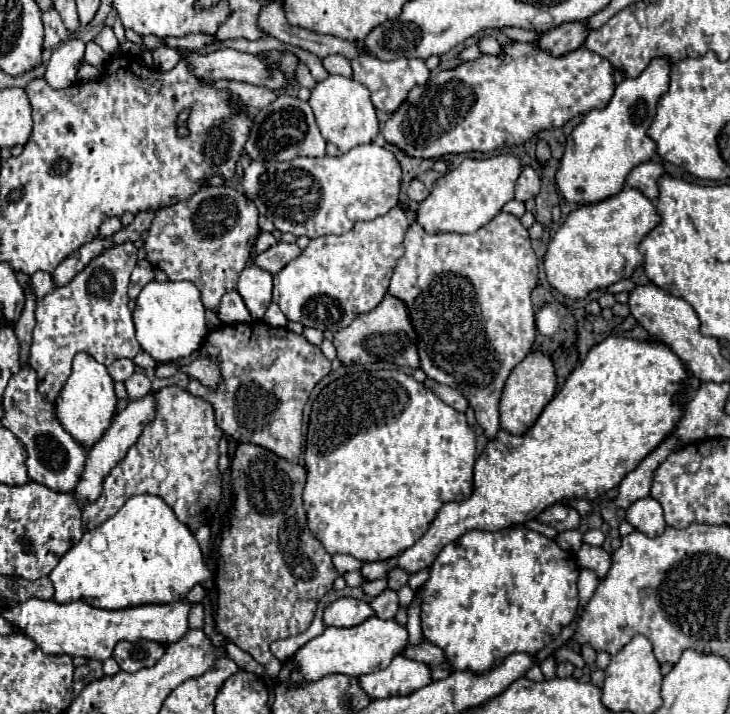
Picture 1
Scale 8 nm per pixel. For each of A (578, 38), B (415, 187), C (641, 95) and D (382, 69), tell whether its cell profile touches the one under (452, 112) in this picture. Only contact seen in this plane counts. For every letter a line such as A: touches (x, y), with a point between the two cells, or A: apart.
A: touches (552, 53)
B: apart
C: touches (606, 105)
D: touches (409, 92)

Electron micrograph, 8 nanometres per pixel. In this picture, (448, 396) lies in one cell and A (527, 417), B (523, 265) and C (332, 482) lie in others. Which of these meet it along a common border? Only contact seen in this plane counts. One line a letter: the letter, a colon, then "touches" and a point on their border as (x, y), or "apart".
A: apart
B: touches (452, 387)
C: touches (442, 399)

